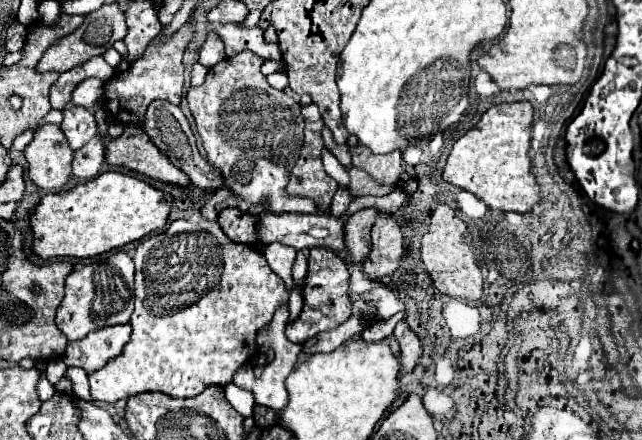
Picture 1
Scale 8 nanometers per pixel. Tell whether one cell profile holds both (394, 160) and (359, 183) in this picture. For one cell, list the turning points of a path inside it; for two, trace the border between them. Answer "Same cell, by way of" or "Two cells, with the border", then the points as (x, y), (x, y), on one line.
Two cells, with the border (353, 166), (365, 171), (369, 178), (374, 179), (377, 184), (395, 185)

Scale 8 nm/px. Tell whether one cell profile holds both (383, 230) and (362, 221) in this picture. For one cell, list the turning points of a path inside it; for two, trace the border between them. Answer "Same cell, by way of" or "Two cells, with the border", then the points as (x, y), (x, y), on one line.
Two cells, with the border (362, 267), (363, 264), (366, 262), (367, 256), (370, 255), (371, 230), (374, 221), (377, 219), (377, 216), (381, 216), (381, 214)

